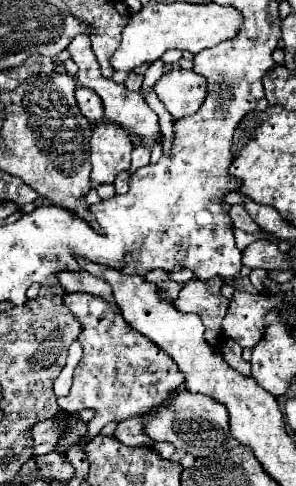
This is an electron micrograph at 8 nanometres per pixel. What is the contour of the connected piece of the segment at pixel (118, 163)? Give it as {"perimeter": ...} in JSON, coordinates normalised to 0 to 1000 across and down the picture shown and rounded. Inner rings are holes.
{"perimeter":[[[378,251],[324,255],[304,280],[311,374],[385,374],[412,350],[439,346],[446,305],[446,288],[412,259],[392,259]]]}

